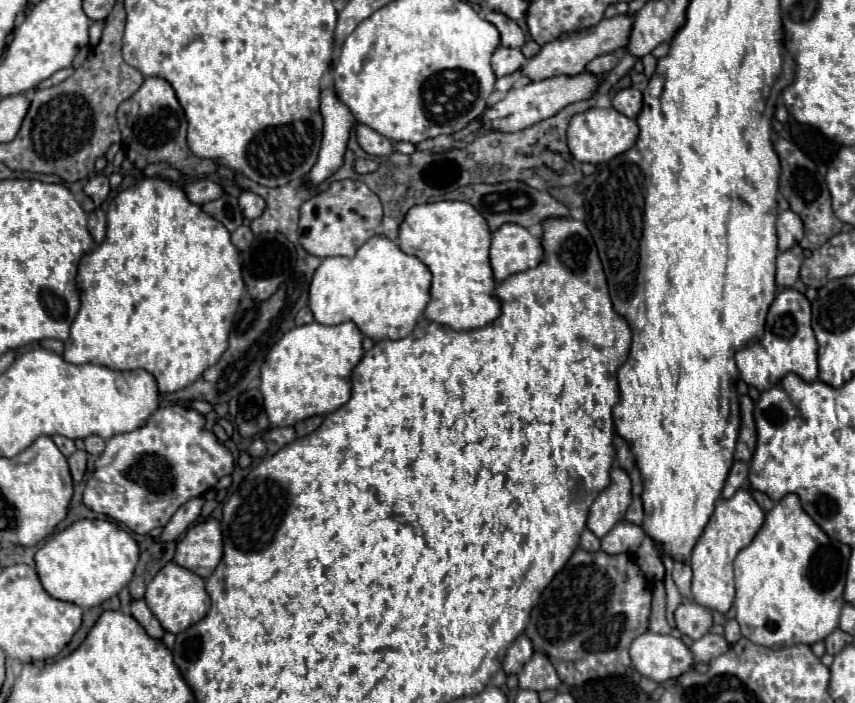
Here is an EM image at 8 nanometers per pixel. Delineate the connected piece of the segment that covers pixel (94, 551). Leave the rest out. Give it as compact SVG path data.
M79 520L53 534L45 546L35 552L35 570L43 588L53 598L81 608L93 608L117 596L129 584L137 560L137 542L117 524L107 520Z

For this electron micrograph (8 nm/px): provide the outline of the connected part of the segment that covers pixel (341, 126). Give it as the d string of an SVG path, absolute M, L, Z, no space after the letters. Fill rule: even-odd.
M333 90L321 92L321 112L323 112L323 140L317 164L307 174L309 184L319 184L329 178L343 162L343 154L347 148L349 128L353 124L351 112L339 102Z

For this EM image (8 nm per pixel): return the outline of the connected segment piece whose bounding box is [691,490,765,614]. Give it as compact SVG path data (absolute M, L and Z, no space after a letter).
M737 490L733 498L719 500L715 506L713 516L709 518L701 538L697 540L693 552L691 552L691 568L693 568L693 584L691 592L695 596L695 602L717 610L721 614L727 614L727 610L733 604L735 598L735 586L733 586L733 560L739 550L751 544L755 532L761 528L765 520L763 510L753 500L753 496L745 490Z

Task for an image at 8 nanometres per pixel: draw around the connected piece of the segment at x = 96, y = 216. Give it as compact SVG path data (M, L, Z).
M93 210L93 212L89 214L89 224L87 224L87 228L89 228L95 244L103 242L103 238L105 238L105 212L103 212L103 210Z

